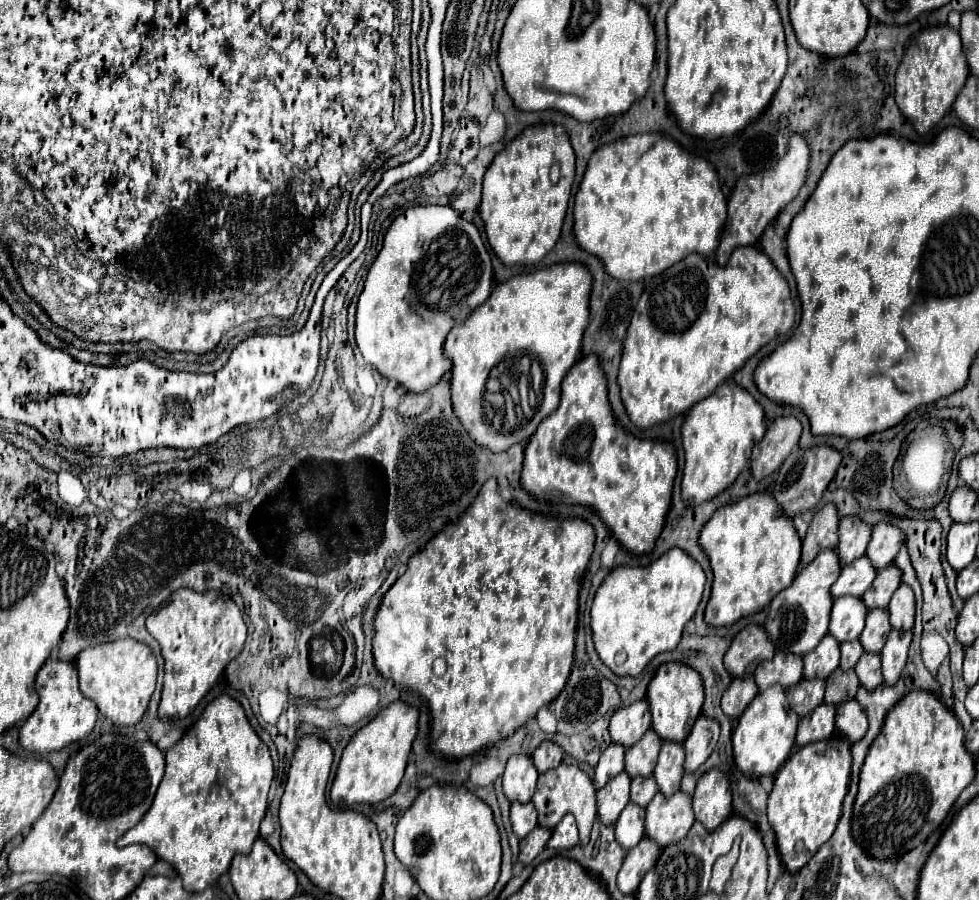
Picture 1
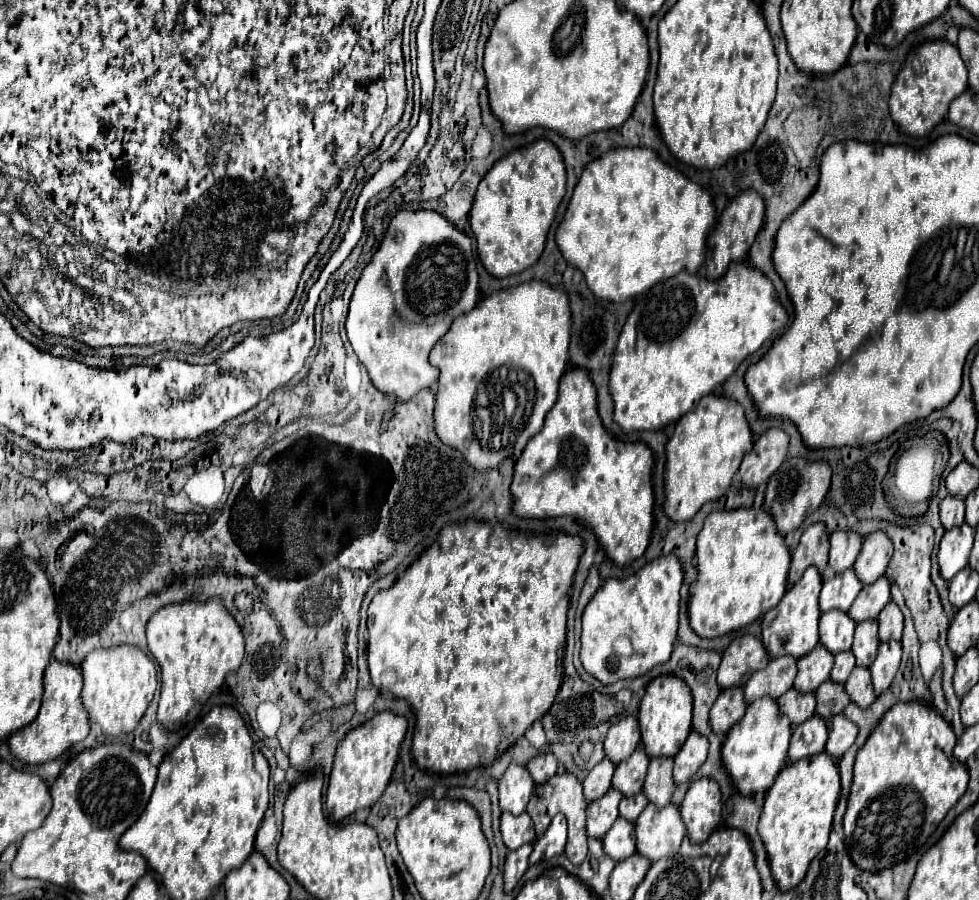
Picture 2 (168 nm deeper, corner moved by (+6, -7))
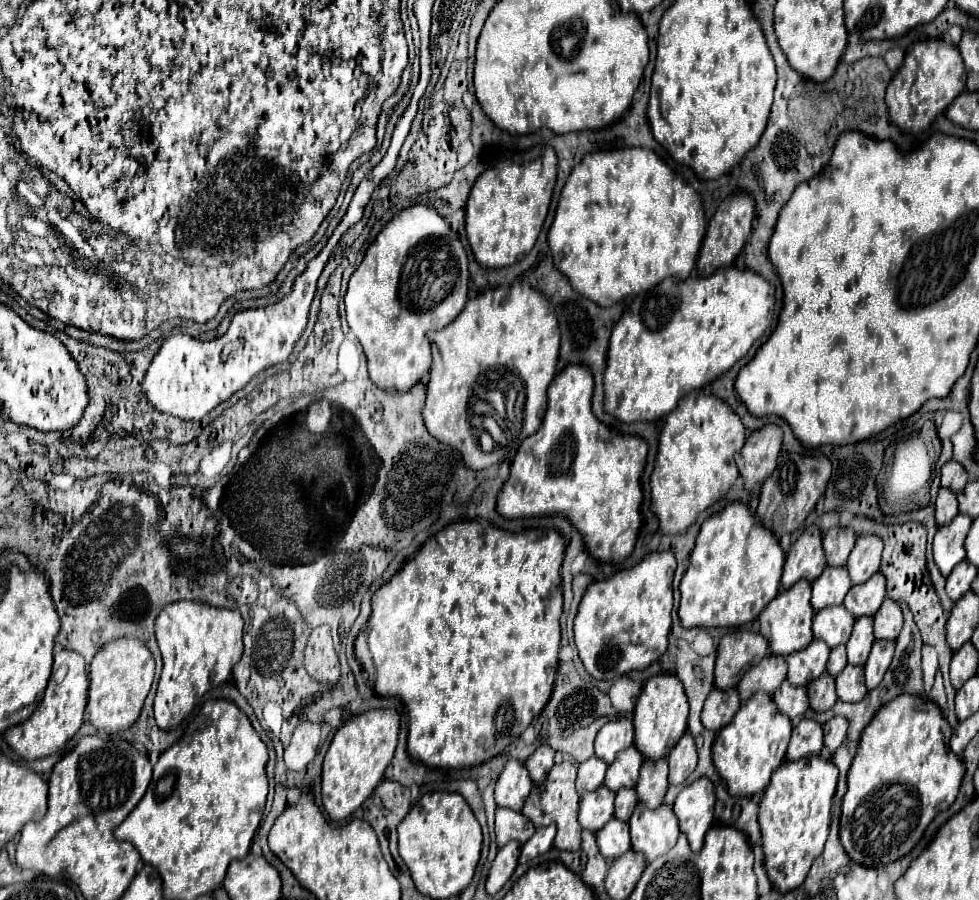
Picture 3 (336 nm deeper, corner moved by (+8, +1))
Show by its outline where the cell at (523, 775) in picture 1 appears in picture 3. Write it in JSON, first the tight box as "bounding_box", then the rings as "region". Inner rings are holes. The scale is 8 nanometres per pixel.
{"bounding_box":[495,760,531,812],"region":[[[509,760],[501,772],[501,776],[497,778],[497,786],[495,786],[495,802],[499,808],[509,808],[515,812],[521,812],[529,792],[531,792],[531,778],[527,768],[517,762],[517,760]]]}

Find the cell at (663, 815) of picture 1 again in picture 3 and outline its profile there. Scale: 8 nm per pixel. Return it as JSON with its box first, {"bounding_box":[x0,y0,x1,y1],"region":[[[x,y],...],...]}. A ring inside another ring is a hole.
{"bounding_box":[629,802,679,862],"region":[[[639,802],[629,820],[629,826],[631,848],[635,852],[641,852],[647,862],[657,860],[677,844],[679,824],[669,806],[659,806],[651,810],[643,802]]]}

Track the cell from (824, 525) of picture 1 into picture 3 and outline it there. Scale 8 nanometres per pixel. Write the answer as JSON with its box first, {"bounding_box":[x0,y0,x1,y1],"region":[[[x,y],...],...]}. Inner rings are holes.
{"bounding_box":[781,526,827,590],"region":[[[807,526],[787,552],[781,586],[787,590],[801,578],[813,582],[815,578],[819,578],[825,566],[827,564],[821,546],[821,532],[815,526]]]}

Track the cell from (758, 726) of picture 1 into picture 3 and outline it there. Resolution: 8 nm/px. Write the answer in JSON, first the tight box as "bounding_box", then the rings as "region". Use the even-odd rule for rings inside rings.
{"bounding_box":[713,692,791,796],"region":[[[757,692],[751,700],[747,700],[747,704],[741,704],[741,708],[733,716],[731,724],[727,724],[725,728],[721,728],[717,732],[717,738],[713,744],[713,764],[715,764],[717,772],[721,774],[721,778],[727,782],[729,792],[735,796],[753,796],[753,794],[763,792],[771,780],[773,770],[785,762],[789,738],[791,738],[791,720],[775,708],[775,702],[771,700],[769,694]]]}

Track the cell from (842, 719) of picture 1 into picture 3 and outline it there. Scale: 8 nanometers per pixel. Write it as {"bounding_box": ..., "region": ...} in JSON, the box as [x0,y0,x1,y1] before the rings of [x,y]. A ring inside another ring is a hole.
{"bounding_box":[823,716,847,754],"region":[[[835,716],[823,724],[823,730],[825,730],[825,748],[833,754],[843,744],[843,738],[847,734],[847,720],[843,716]]]}

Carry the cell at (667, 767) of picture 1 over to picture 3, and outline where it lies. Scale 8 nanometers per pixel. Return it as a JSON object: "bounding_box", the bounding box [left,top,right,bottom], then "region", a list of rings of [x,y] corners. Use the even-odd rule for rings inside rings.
{"bounding_box":[635,760,667,808],"region":[[[645,760],[635,790],[639,802],[645,802],[649,808],[659,808],[667,792],[667,760]]]}

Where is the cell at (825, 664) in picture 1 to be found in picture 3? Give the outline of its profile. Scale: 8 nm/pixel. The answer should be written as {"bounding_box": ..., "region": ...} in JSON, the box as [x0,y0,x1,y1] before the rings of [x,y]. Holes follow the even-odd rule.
{"bounding_box":[787,640,829,686],"region":[[[813,640],[805,650],[789,654],[787,660],[787,680],[793,686],[807,686],[811,680],[825,672],[829,660],[829,646],[821,640]]]}

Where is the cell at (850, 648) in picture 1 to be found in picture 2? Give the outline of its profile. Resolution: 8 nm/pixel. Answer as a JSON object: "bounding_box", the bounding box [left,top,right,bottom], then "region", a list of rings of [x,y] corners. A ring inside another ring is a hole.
{"bounding_box":[831,650,855,684],"region":[[[851,650],[835,654],[835,668],[831,672],[831,680],[839,682],[839,684],[845,684],[853,668],[855,668],[855,656],[853,656]]]}

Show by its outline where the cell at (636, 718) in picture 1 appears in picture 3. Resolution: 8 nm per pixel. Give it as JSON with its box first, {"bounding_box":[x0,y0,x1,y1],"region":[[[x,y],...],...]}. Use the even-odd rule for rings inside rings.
{"bounding_box":[595,718,633,764],"region":[[[629,718],[607,722],[595,738],[595,754],[607,764],[611,764],[615,756],[629,746],[633,746],[633,722]]]}

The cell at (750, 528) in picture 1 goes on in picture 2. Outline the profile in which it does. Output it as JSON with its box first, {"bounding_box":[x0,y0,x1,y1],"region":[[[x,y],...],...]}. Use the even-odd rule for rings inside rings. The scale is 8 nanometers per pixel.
{"bounding_box":[689,508,789,638],"region":[[[763,508],[711,512],[697,536],[697,582],[691,590],[689,624],[701,638],[717,638],[749,626],[775,608],[787,590],[789,548]]]}

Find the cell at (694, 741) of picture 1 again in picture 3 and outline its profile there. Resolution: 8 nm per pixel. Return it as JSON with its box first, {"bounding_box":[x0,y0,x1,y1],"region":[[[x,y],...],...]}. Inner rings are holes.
{"bounding_box":[667,734,697,784],"region":[[[685,734],[677,742],[677,746],[669,752],[667,762],[669,762],[669,784],[683,784],[697,766],[695,740],[691,740],[691,736]]]}

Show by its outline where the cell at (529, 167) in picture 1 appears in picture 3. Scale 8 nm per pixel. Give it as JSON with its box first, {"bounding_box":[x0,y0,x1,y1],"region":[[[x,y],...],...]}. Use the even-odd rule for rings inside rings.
{"bounding_box":[465,148,557,268],"region":[[[535,148],[487,168],[471,188],[465,208],[465,232],[475,260],[485,268],[503,268],[523,260],[543,226],[557,176],[553,148]]]}

